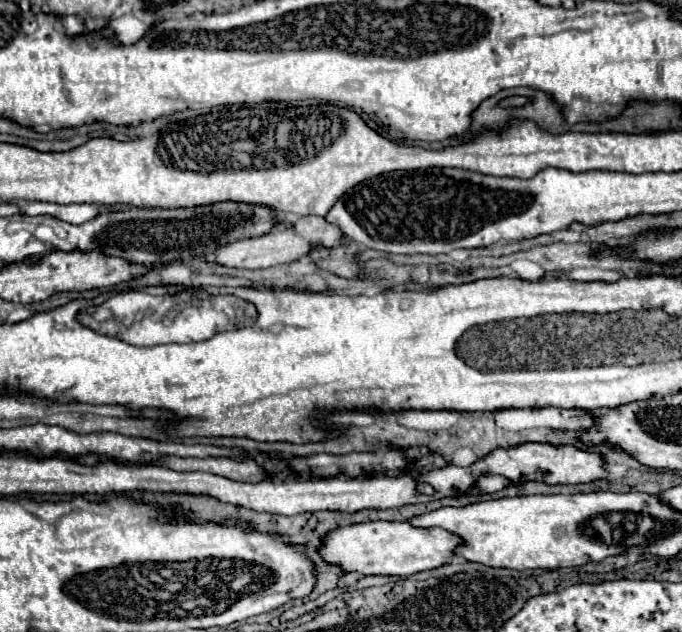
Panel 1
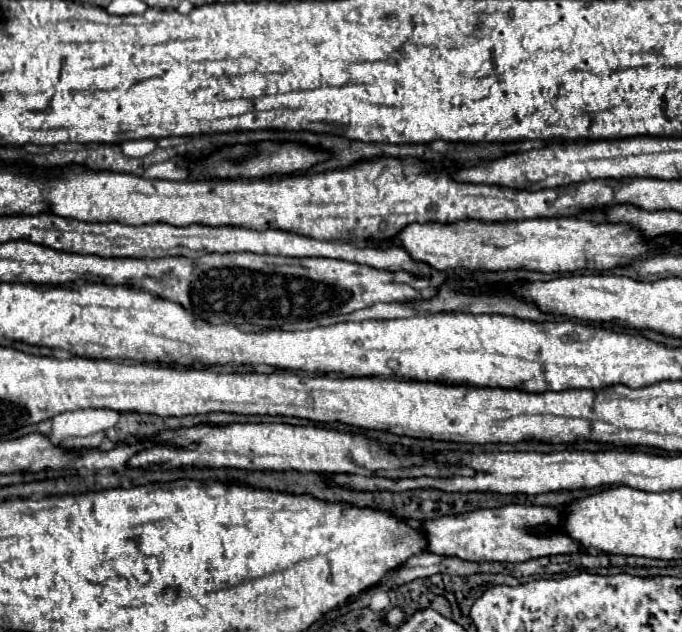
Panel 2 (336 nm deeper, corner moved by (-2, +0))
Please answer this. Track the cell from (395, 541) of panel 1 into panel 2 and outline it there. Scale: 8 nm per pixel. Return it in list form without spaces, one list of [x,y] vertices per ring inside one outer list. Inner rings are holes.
[[[505,505],[497,509],[477,509],[471,513],[461,513],[461,515],[447,515],[447,517],[437,517],[437,519],[427,519],[419,527],[425,533],[427,539],[427,553],[435,553],[441,557],[459,557],[463,561],[501,561],[501,563],[521,563],[537,557],[551,557],[559,553],[577,553],[579,543],[573,541],[567,535],[553,533],[549,537],[535,537],[529,533],[529,527],[537,527],[543,523],[559,525],[561,523],[561,511],[553,507],[527,507],[527,505]]]

